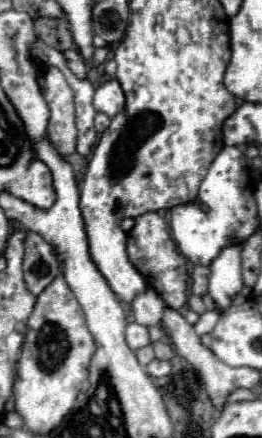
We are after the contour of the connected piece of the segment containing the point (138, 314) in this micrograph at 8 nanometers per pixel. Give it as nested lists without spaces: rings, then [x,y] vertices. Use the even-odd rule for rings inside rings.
[[[151,287],[145,293],[135,297],[135,301],[131,303],[131,309],[133,309],[133,317],[139,325],[145,325],[145,327],[157,325],[157,327],[161,327],[161,317],[163,317],[165,303]]]

